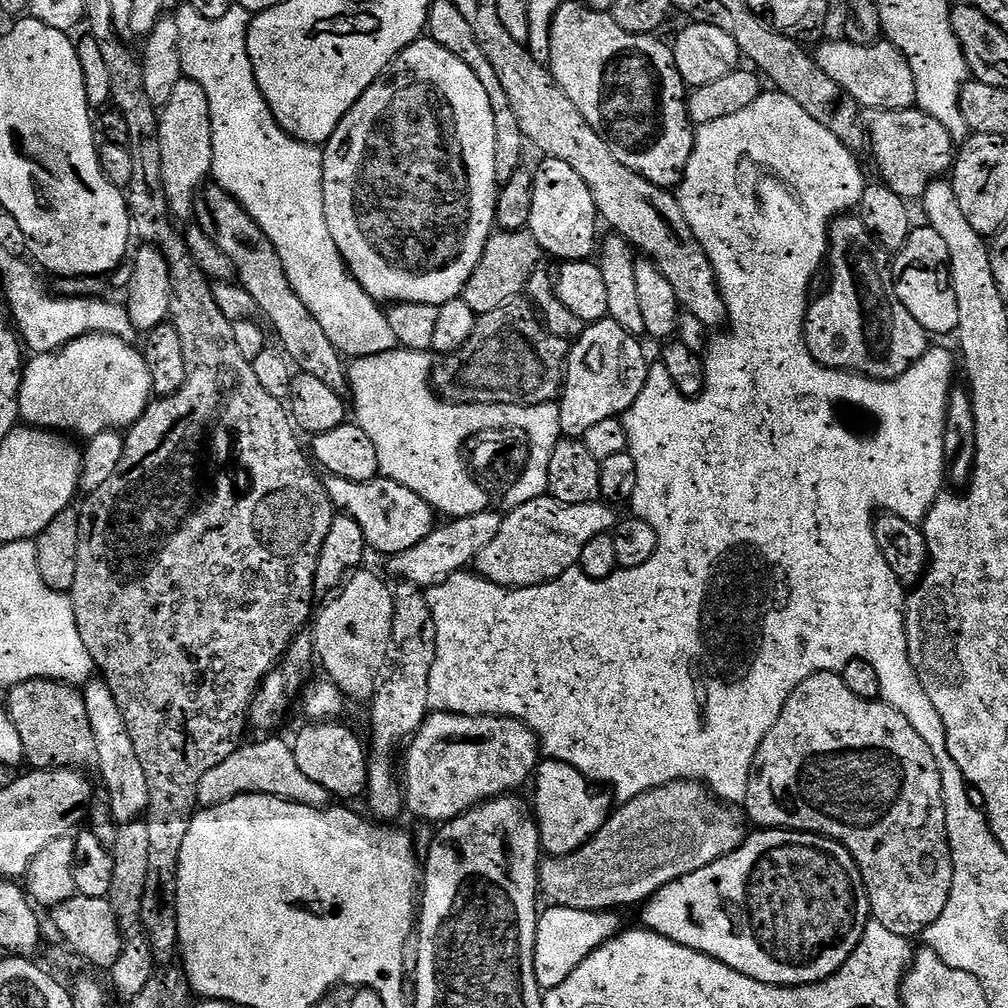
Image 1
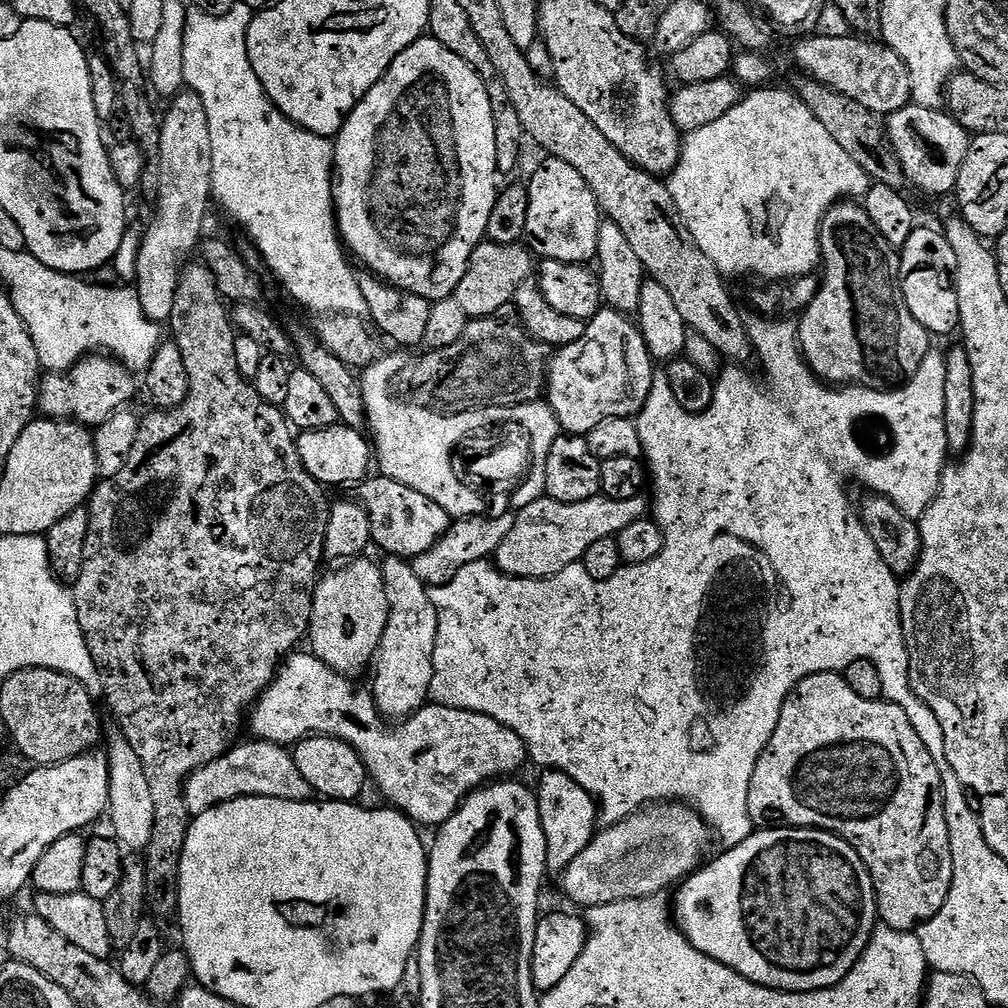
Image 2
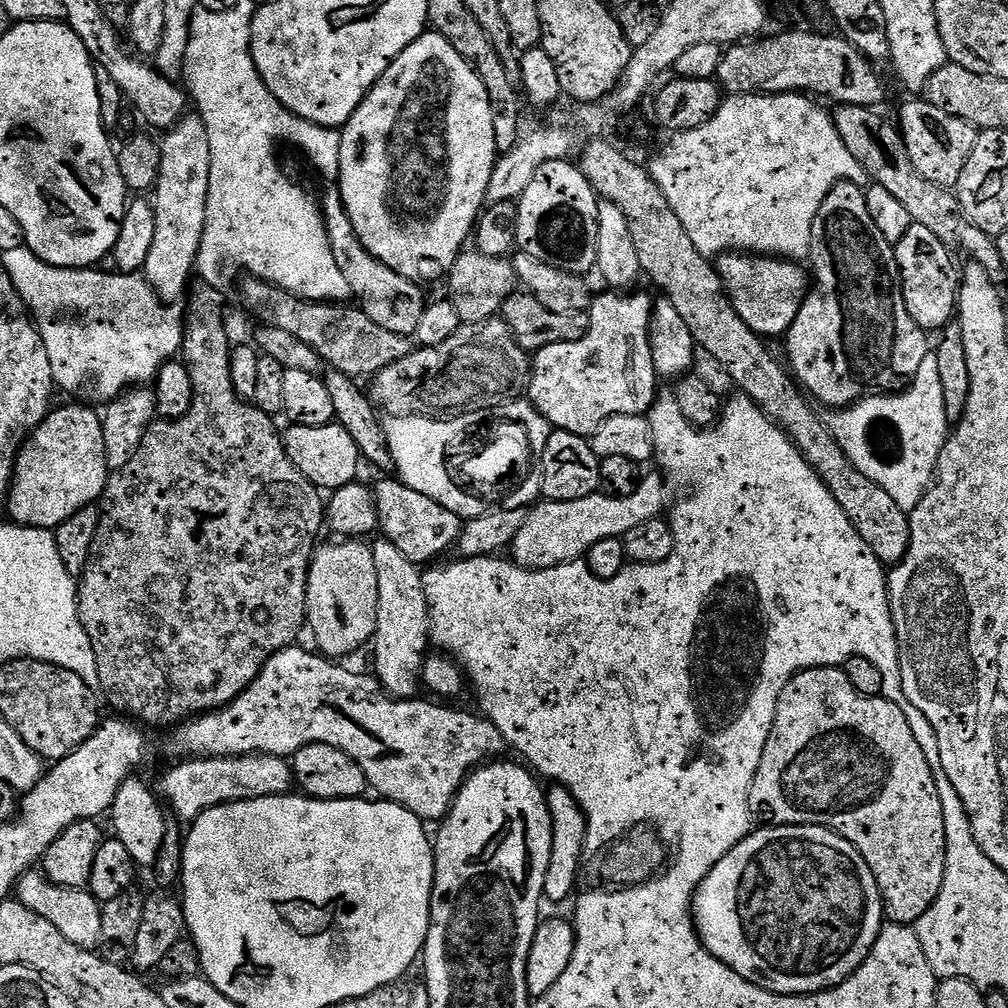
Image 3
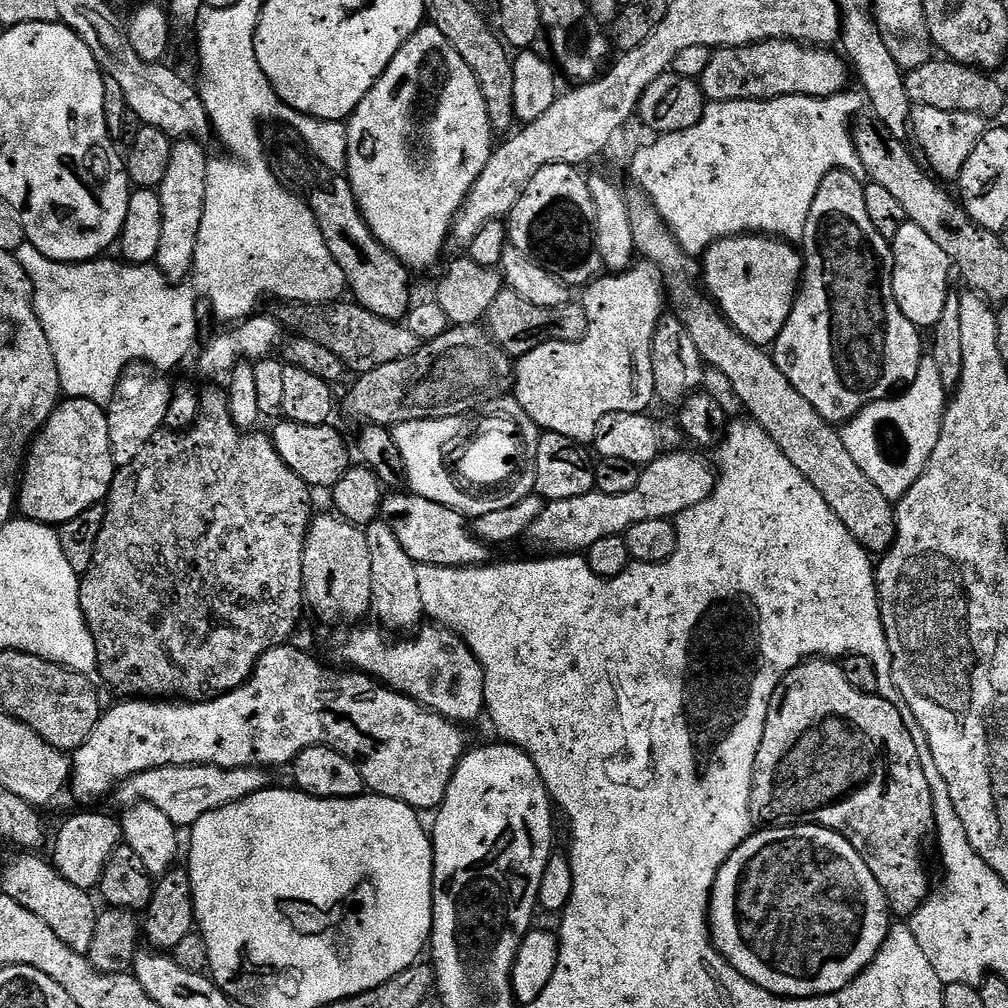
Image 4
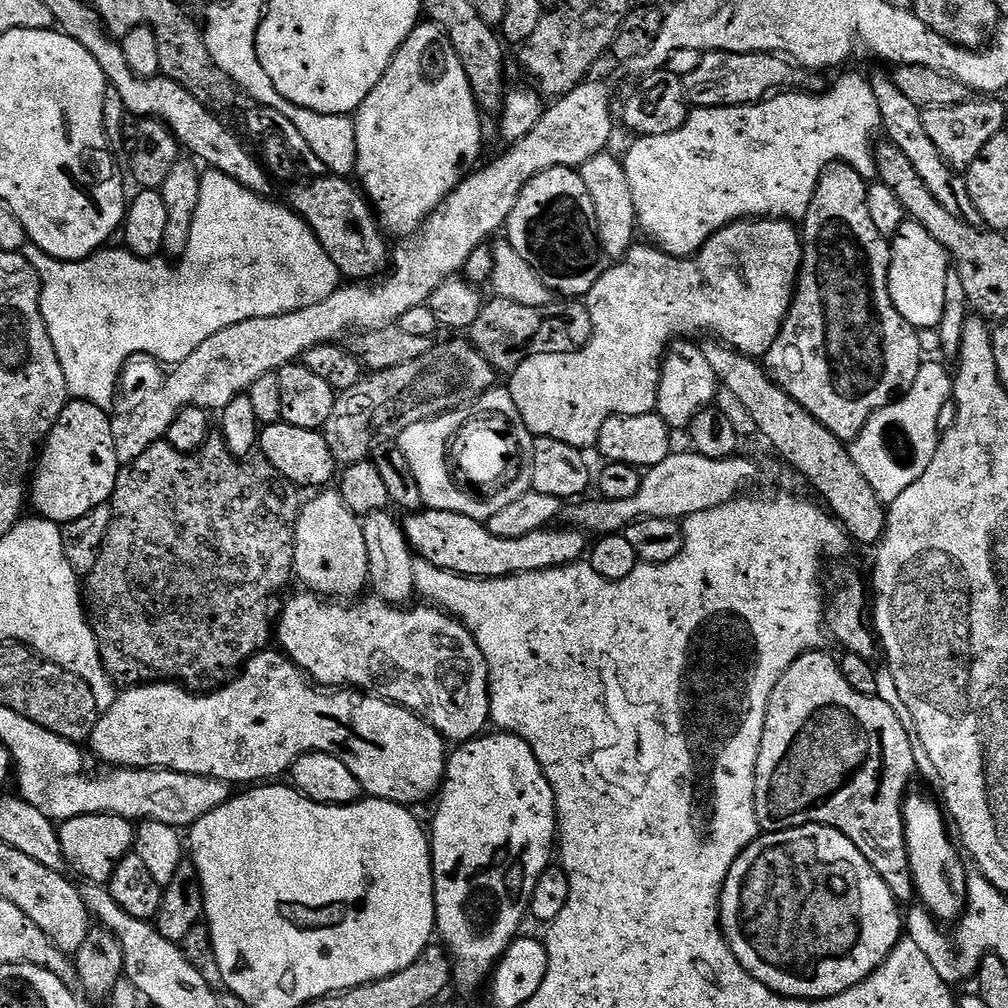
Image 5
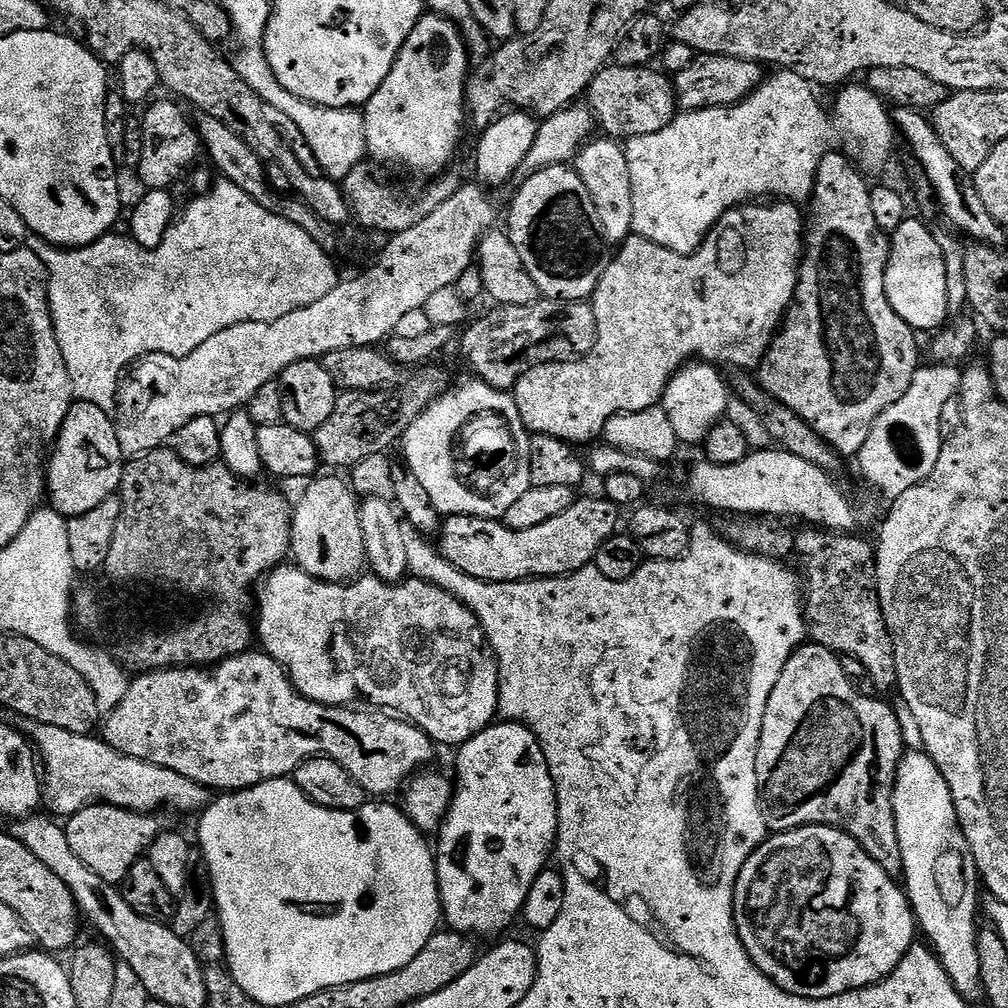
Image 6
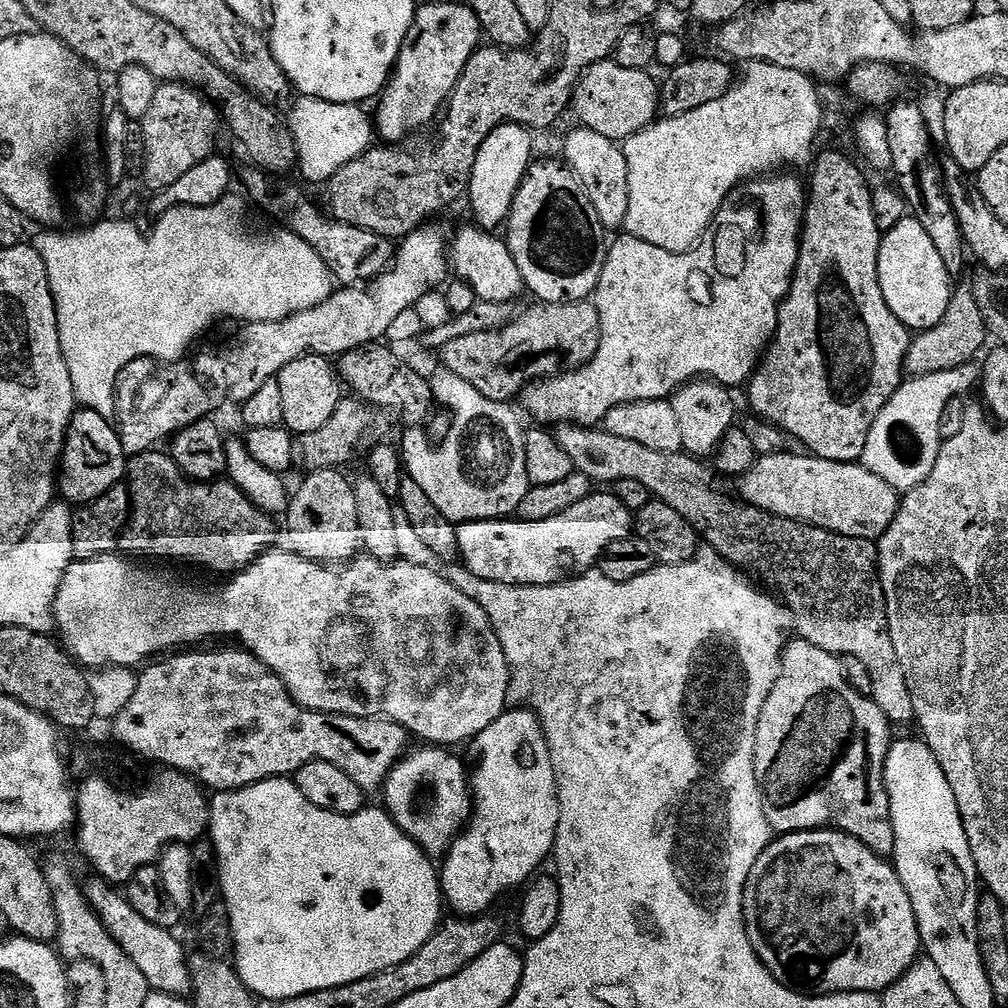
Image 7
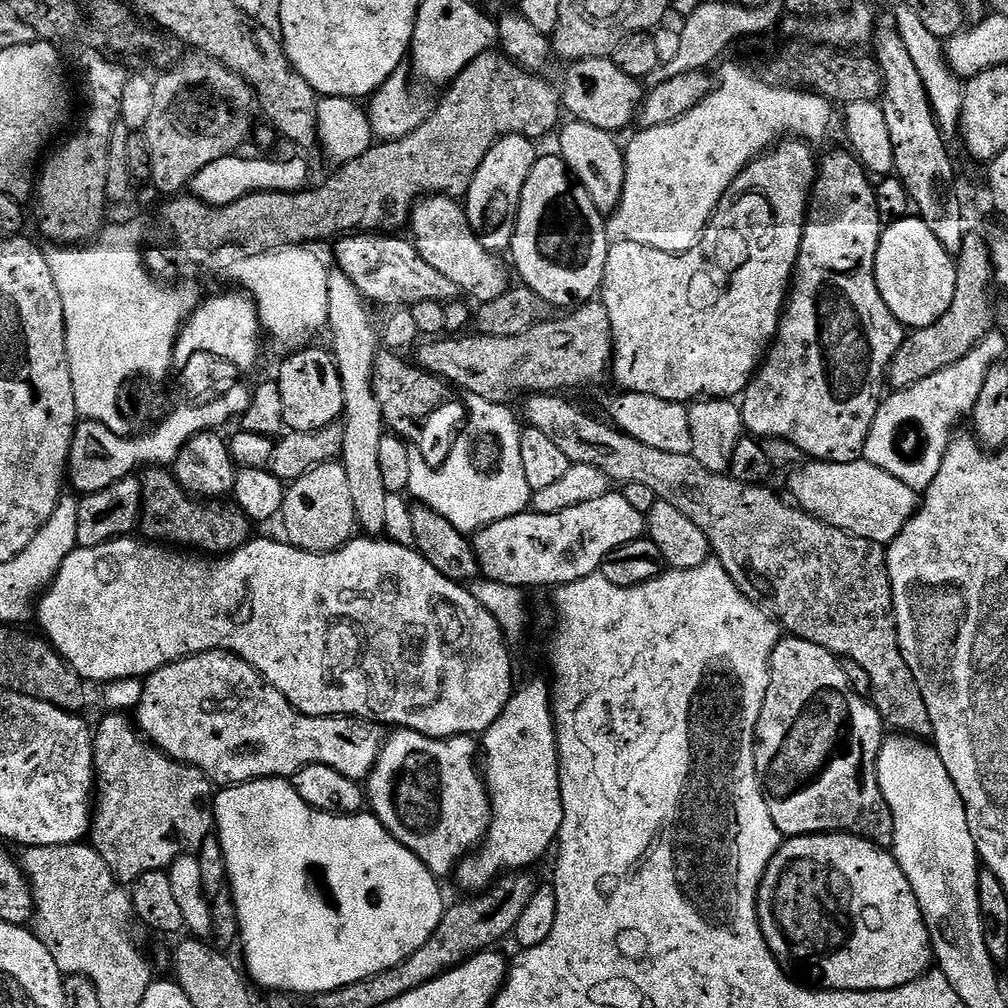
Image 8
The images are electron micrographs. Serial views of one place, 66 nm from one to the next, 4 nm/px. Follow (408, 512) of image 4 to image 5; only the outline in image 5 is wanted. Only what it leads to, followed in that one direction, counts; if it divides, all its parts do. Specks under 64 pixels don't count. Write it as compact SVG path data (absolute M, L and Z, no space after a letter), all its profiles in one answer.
M430 507L405 515L402 523L408 544L419 559L438 566L444 572L473 576L479 580L560 568L564 564L577 563L580 555L586 552L585 533L575 526L549 526L522 538L500 538L488 529L483 520Z

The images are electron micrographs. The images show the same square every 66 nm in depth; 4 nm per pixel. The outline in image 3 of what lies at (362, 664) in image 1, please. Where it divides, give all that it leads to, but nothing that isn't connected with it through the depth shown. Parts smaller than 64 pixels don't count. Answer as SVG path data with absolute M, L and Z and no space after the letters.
M344 538L340 544L321 543L316 549L316 555L312 557L311 564L308 565L308 623L307 627L312 628L312 636L316 639L315 647L323 655L329 658L340 658L336 656L348 656L351 652L356 652L364 643L371 641L376 635L376 623L378 622L378 573L374 570L374 554L371 547L360 538Z

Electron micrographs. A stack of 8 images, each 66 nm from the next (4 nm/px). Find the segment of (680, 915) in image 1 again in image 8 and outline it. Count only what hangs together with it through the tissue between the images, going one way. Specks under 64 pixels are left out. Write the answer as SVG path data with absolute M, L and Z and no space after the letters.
M830 832L785 839L762 878L756 909L774 958L781 966L800 968L820 990L889 992L914 982L934 964L932 939L902 866L889 849L863 836Z

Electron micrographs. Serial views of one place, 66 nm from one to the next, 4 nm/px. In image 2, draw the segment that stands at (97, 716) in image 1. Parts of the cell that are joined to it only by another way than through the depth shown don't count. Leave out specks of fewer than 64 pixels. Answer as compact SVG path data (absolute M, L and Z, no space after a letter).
M113 730L107 733L106 755L108 758L108 769L110 770L110 790L108 791L107 819L112 819L111 831L115 839L125 849L144 850L150 842L150 836L154 834L154 801L150 794L150 785L146 782L146 774L142 771L142 758L130 746L123 732Z

